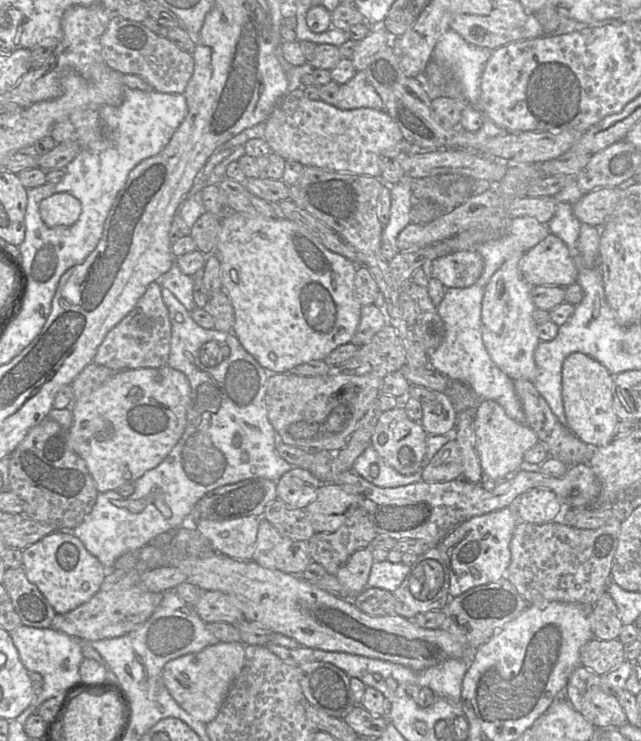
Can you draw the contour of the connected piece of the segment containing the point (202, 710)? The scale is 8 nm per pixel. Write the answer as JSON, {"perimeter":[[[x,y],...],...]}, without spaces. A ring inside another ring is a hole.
{"perimeter":[[[218,642],[203,650],[188,653],[167,662],[162,679],[176,702],[194,719],[205,724],[213,721],[245,663],[245,644]]]}

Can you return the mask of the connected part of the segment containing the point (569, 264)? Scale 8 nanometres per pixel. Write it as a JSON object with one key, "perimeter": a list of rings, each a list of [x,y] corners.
{"perimeter":[[[552,233],[523,255],[519,269],[525,281],[533,287],[551,285],[566,288],[577,282],[578,270],[567,246]]]}

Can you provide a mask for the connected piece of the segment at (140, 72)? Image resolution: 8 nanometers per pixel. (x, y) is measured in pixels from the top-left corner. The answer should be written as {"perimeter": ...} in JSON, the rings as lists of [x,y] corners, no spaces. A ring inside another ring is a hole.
{"perimeter":[[[112,15],[100,37],[102,57],[107,66],[122,73],[136,75],[156,92],[183,94],[193,74],[193,56],[180,50],[167,38],[160,37],[142,23]]]}

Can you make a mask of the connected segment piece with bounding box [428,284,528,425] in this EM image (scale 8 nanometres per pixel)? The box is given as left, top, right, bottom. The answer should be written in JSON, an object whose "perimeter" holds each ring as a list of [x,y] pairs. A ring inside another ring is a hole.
{"perimeter":[[[474,284],[467,288],[447,288],[437,311],[445,324],[445,338],[441,345],[428,352],[429,365],[434,371],[446,376],[450,380],[460,381],[471,388],[479,399],[494,400],[505,410],[507,416],[519,424],[527,425],[527,419],[521,402],[515,392],[513,380],[503,373],[492,361],[482,339],[481,308],[484,288]]]}

